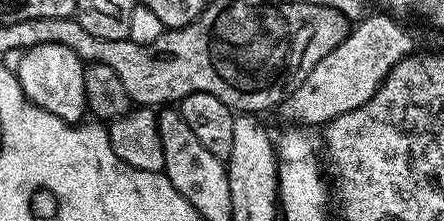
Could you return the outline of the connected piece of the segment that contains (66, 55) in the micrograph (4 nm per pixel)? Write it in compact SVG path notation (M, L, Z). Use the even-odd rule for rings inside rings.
M35 44L35 48L25 51L16 76L23 92L39 108L59 116L64 122L77 124L87 114L83 88L85 67L86 63L81 61L81 57L63 44Z

